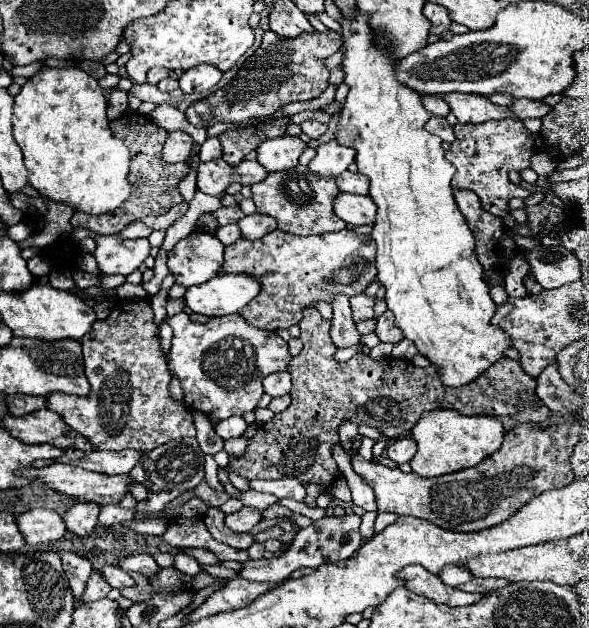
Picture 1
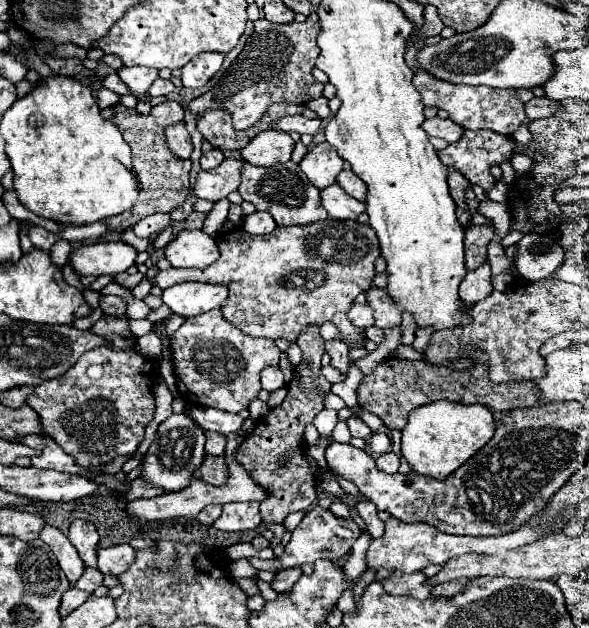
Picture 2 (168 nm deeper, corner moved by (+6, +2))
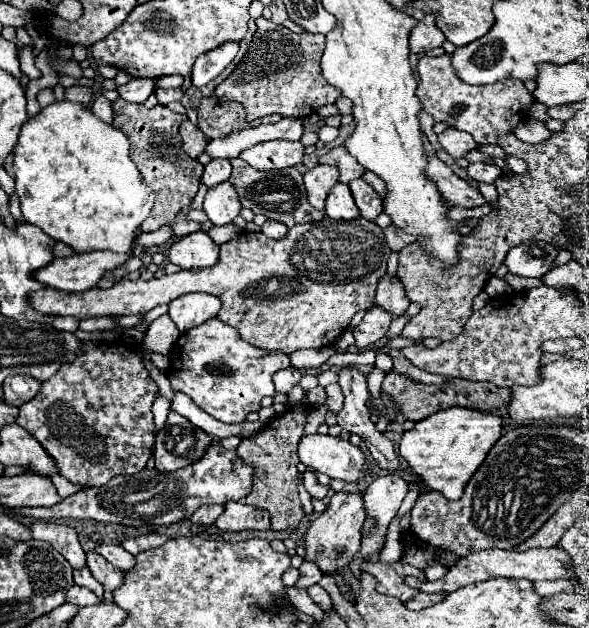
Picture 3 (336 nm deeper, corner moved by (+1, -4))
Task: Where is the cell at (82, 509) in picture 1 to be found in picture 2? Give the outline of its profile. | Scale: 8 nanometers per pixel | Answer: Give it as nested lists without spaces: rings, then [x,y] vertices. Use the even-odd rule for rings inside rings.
[[[74,520],[70,524],[70,530],[68,530],[68,538],[70,542],[76,546],[82,562],[86,566],[92,566],[96,568],[96,546],[98,546],[98,532],[96,532],[96,526],[88,520]]]

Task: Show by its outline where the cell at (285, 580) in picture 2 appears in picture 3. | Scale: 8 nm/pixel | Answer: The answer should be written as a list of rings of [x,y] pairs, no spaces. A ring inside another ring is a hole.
[[[303,562],[301,564],[301,578],[297,582],[297,588],[309,588],[311,584],[317,584],[323,578],[323,572],[319,570],[319,566],[315,562]]]

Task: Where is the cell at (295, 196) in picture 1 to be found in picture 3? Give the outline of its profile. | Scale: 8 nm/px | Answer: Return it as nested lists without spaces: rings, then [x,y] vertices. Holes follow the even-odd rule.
[[[233,158],[231,166],[233,166],[233,174],[231,174],[229,182],[235,186],[243,208],[253,210],[255,214],[265,214],[269,220],[281,222],[287,228],[291,228],[295,224],[323,220],[323,212],[317,212],[307,202],[303,178],[301,178],[301,172],[297,168],[283,168],[283,170],[261,172],[261,170],[255,170],[249,164],[245,164],[241,158]]]

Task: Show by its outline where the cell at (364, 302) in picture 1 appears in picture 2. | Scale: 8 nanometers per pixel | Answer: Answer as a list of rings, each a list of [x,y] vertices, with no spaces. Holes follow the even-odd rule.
[[[354,302],[346,314],[346,318],[358,326],[358,328],[368,328],[374,324],[374,318],[372,318],[372,308],[368,304],[358,304]]]

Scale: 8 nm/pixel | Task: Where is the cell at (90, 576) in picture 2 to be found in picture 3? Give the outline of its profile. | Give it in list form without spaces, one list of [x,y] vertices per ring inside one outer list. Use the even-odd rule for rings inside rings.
[[[71,586],[67,592],[65,592],[65,602],[69,604],[75,604],[75,606],[91,606],[97,602],[97,596],[89,590],[89,588],[83,588],[83,586]]]

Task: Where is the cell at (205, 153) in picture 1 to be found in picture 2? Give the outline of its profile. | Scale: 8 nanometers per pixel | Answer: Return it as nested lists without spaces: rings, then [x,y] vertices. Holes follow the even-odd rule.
[[[212,148],[212,150],[208,150],[208,152],[204,152],[204,154],[202,154],[200,164],[202,164],[202,168],[204,168],[204,170],[210,170],[210,168],[218,166],[222,160],[224,160],[224,152],[222,152],[222,150]]]

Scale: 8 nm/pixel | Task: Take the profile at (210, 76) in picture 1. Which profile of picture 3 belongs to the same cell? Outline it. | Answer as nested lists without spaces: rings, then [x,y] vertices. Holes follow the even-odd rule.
[[[225,42],[219,48],[213,48],[205,54],[199,56],[199,60],[193,64],[193,72],[191,72],[191,80],[193,86],[205,86],[207,82],[211,82],[213,78],[217,78],[237,56],[239,52],[239,44],[237,42]]]

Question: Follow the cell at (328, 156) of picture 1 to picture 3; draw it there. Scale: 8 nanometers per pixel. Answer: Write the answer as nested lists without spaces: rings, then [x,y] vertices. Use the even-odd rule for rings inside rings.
[[[315,166],[303,176],[303,184],[309,194],[307,200],[315,210],[325,208],[325,198],[335,182],[337,182],[337,168],[329,168],[329,166]]]

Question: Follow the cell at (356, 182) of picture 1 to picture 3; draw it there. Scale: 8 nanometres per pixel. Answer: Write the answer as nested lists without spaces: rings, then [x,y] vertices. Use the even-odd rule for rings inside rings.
[[[357,178],[349,184],[351,192],[353,192],[353,198],[355,198],[355,204],[359,208],[359,214],[361,218],[365,220],[375,220],[381,212],[383,212],[383,200],[381,196],[373,190],[371,184],[367,184],[363,178]]]

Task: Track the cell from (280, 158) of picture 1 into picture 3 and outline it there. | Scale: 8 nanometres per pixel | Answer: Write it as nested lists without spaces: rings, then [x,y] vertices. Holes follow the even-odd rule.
[[[275,140],[275,142],[263,142],[253,148],[247,148],[239,154],[241,160],[245,160],[255,170],[279,170],[295,166],[303,160],[303,144],[301,142],[289,142],[289,140]]]

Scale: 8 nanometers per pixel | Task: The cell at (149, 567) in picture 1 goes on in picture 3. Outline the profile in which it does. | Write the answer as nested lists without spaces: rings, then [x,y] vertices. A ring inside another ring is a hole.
[[[101,544],[95,548],[97,554],[101,554],[109,564],[113,564],[115,568],[121,568],[121,570],[131,570],[135,566],[135,556],[129,554],[127,550],[123,550],[121,546],[115,546],[115,544]]]

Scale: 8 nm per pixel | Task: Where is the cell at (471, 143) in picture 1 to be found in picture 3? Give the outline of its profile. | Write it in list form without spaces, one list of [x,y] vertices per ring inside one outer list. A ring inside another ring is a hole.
[[[473,162],[473,164],[467,166],[467,174],[473,180],[481,180],[481,182],[493,184],[503,172],[497,166],[491,166],[491,164],[485,164],[485,162]]]

